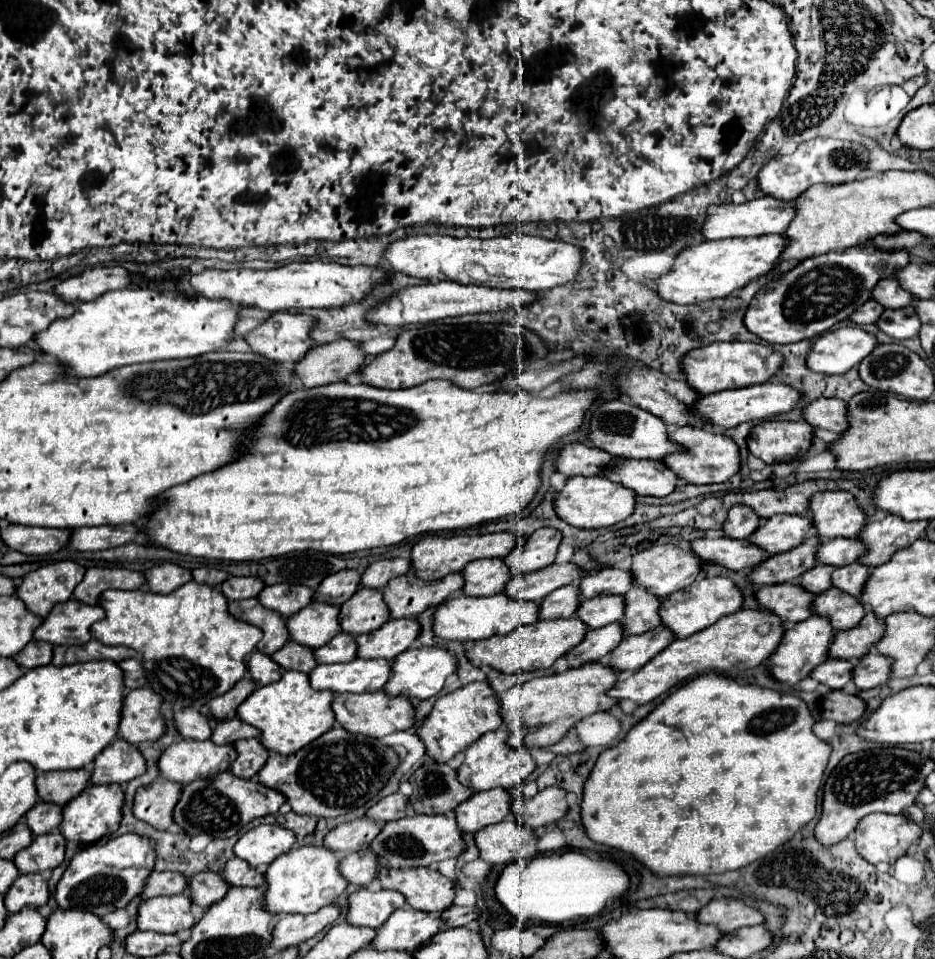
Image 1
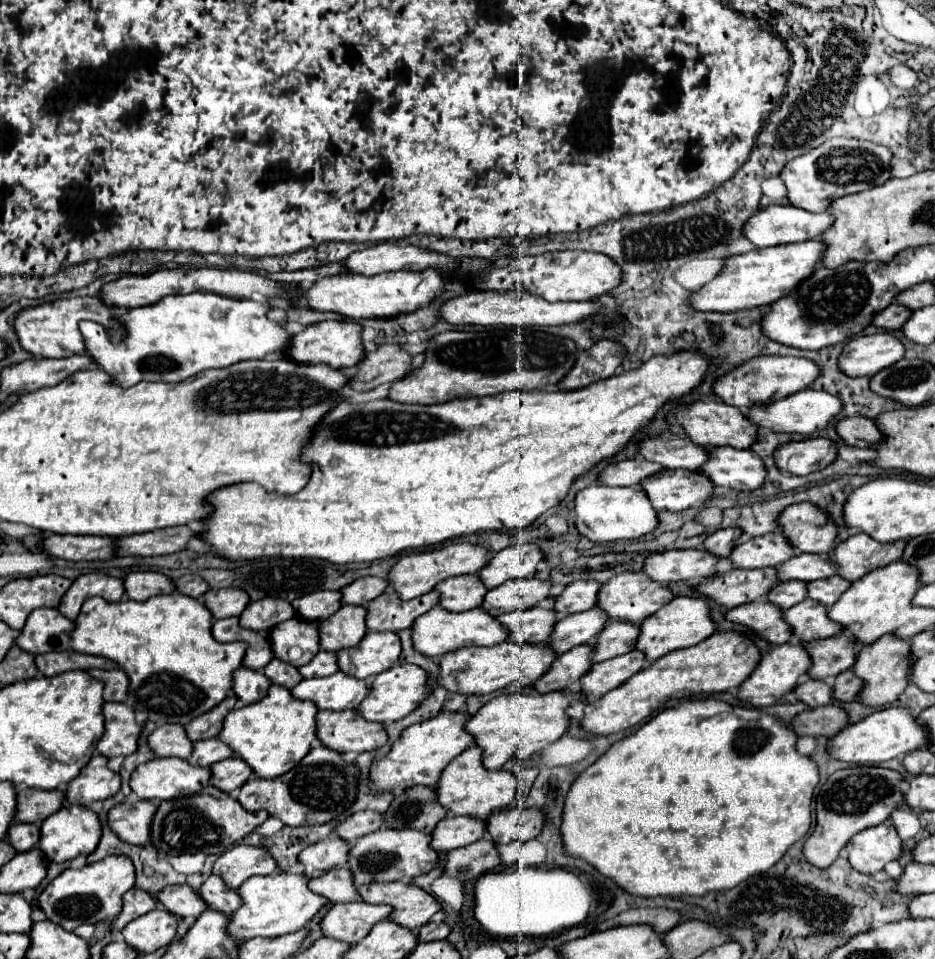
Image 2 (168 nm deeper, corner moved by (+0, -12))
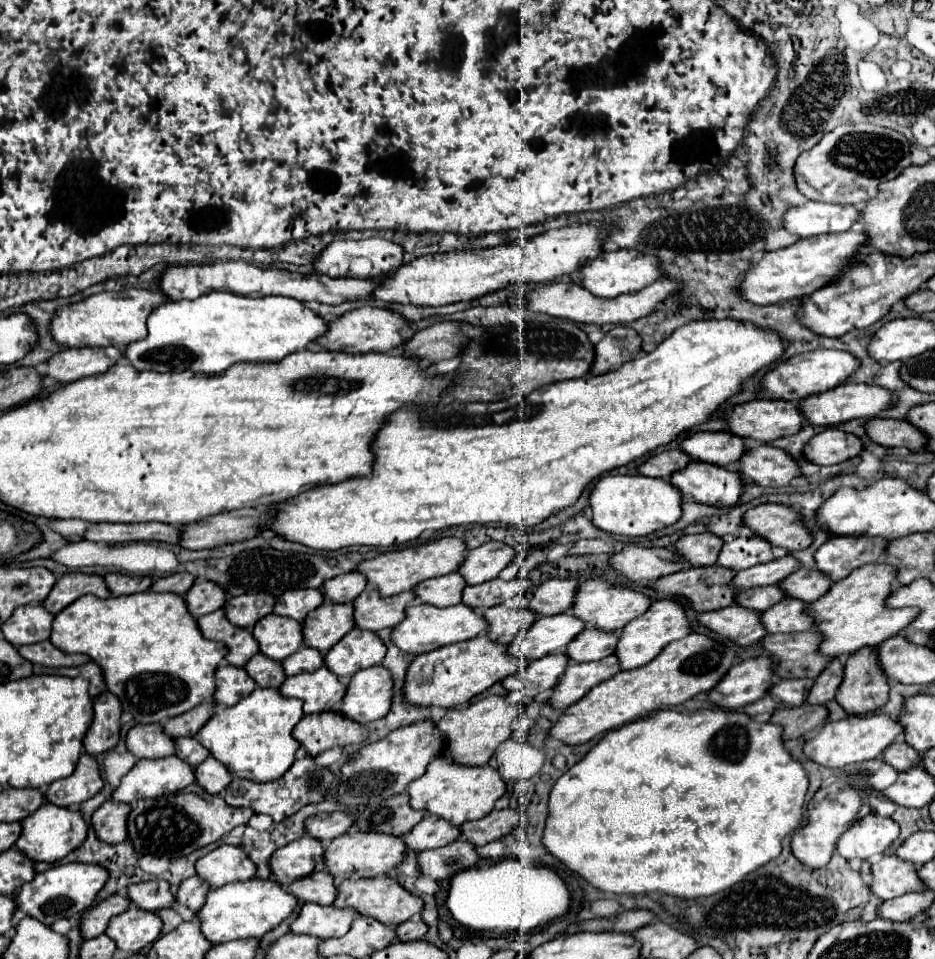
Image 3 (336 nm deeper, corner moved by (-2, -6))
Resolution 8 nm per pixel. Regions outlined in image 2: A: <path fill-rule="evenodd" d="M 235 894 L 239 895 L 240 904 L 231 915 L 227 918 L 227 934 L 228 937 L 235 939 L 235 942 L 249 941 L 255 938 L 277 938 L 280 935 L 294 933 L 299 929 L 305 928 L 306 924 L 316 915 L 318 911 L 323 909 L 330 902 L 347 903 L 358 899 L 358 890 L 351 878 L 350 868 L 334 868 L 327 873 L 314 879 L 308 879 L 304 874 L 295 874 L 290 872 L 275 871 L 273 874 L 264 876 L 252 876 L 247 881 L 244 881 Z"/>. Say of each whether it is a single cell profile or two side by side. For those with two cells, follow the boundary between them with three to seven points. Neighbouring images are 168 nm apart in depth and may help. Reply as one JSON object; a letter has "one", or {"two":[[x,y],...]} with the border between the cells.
{"A":{"two":[[309,879],[306,885],[314,893],[322,896],[327,902]]}}

